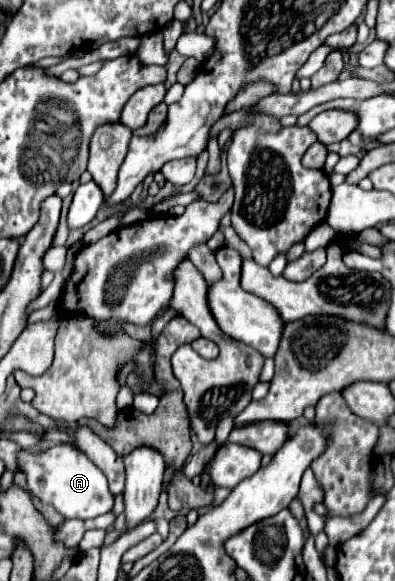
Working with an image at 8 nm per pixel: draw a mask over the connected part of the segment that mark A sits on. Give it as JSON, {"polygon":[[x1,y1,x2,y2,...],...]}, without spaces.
{"polygon":[[53,446,45,452,33,454,29,450,17,452,17,468,27,478,29,492,45,506,53,506,65,520,97,518,113,508,113,494,107,488,105,474,77,448,73,446]]}

